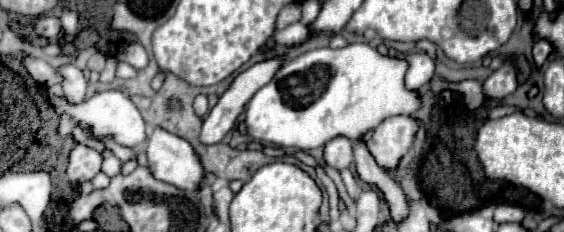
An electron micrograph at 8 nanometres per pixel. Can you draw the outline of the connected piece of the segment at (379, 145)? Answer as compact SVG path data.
M396 115L384 119L368 139L368 149L382 169L392 169L402 155L408 153L418 121L412 117Z

